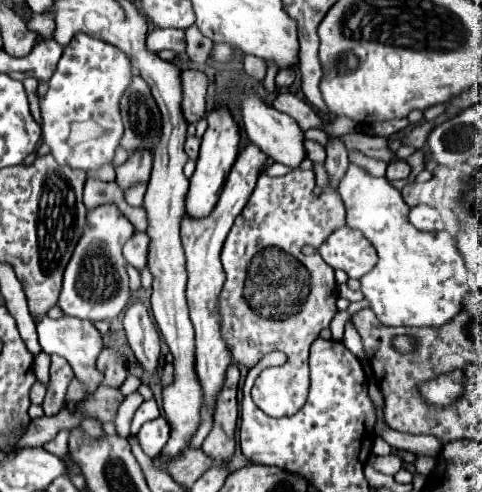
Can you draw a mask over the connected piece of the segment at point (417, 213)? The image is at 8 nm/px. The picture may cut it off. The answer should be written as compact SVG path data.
M413 206L409 212L409 222L421 230L421 232L435 232L435 230L443 230L443 220L439 216L439 212L431 206Z

